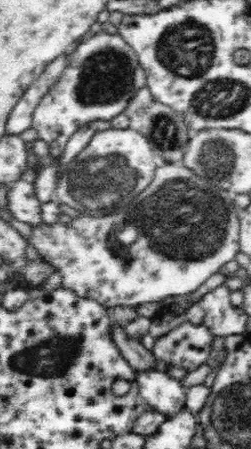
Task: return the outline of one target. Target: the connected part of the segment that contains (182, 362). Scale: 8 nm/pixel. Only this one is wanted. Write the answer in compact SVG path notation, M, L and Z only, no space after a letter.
M181 323L155 342L152 354L168 365L193 372L207 362L213 337L202 324Z

